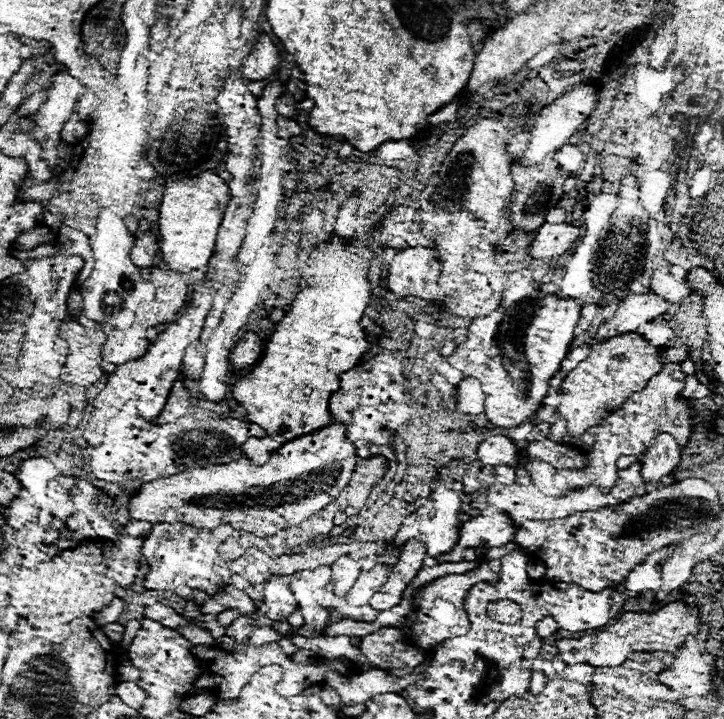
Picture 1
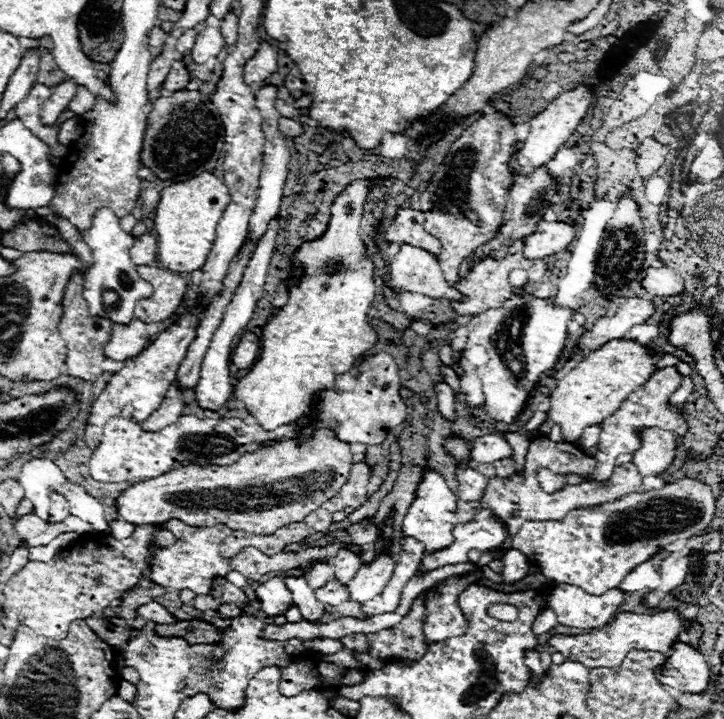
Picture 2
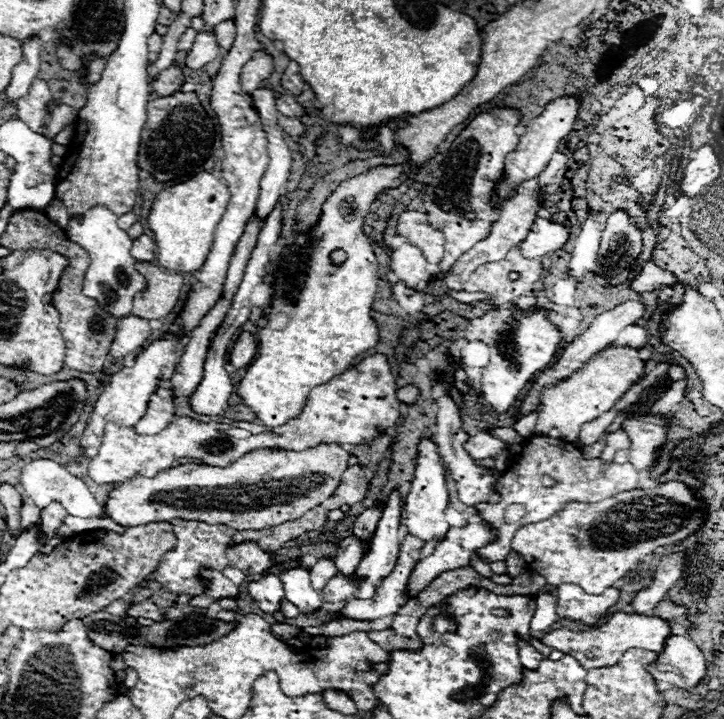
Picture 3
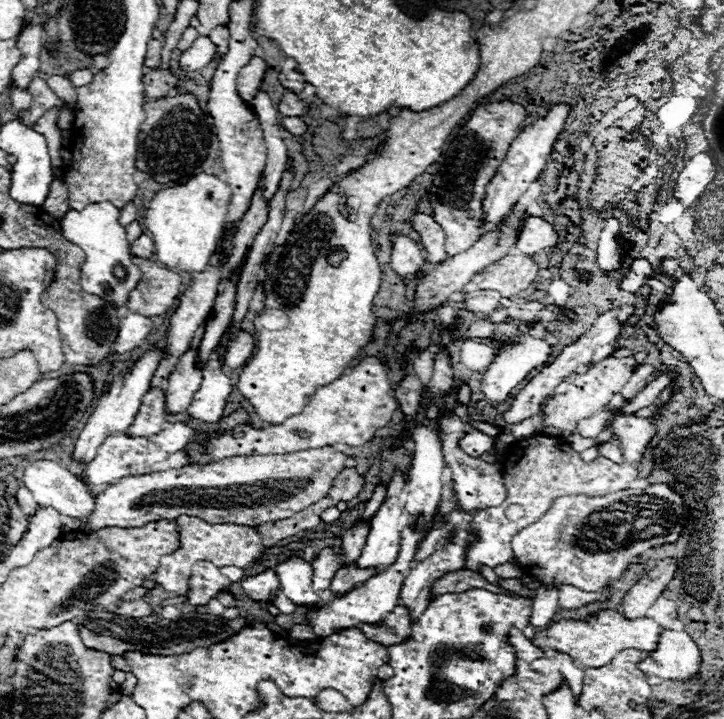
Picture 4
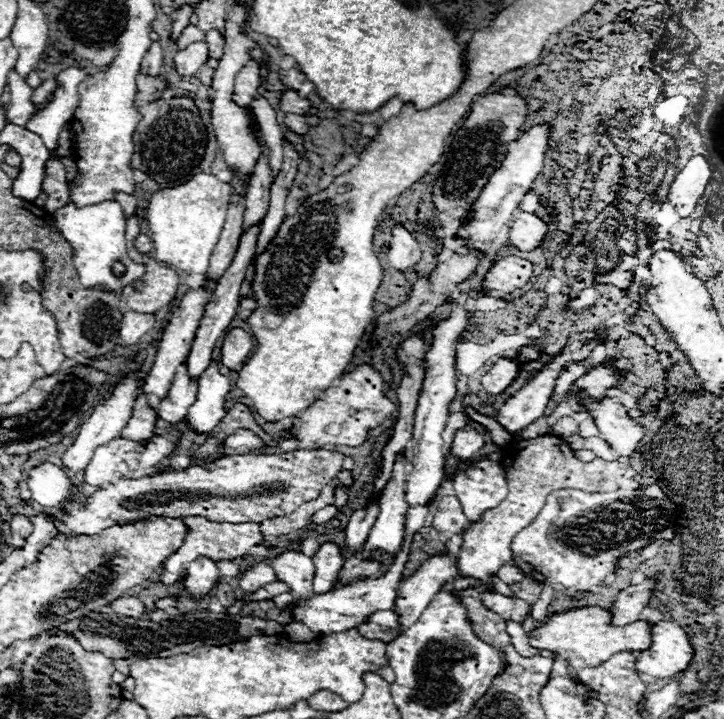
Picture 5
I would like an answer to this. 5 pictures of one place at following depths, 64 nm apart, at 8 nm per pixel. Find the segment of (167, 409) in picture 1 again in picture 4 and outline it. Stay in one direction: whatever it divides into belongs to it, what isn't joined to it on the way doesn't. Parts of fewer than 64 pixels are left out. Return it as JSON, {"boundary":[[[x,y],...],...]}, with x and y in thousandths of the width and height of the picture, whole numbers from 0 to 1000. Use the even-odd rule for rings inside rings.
{"boundary":[[[207,542],[204,551],[196,554],[193,570],[188,576],[188,587],[182,587],[177,604],[180,606],[210,606],[218,604],[229,587],[229,565],[227,565],[227,545]]]}

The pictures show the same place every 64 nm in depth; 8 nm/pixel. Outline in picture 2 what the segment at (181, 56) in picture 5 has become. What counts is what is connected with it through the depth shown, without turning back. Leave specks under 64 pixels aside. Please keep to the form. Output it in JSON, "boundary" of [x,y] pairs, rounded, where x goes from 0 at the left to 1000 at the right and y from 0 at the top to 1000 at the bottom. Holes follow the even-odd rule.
{"boundary":[[[287,36],[285,42],[279,42],[279,45],[273,47],[271,61],[268,61],[262,78],[265,78],[265,83],[268,83],[271,89],[282,89],[287,81],[301,78],[307,67],[309,67],[309,53],[307,53],[304,42]]]}

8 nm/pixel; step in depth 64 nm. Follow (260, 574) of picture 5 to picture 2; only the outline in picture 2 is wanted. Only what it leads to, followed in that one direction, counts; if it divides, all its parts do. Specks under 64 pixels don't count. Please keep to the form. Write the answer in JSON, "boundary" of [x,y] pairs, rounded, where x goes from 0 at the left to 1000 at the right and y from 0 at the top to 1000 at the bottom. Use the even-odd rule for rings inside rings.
{"boundary":[[[384,801],[367,807],[356,815],[354,818],[354,832],[362,840],[362,851],[367,851],[370,857],[392,854],[403,843],[401,823],[398,823],[392,807],[384,804]]]}

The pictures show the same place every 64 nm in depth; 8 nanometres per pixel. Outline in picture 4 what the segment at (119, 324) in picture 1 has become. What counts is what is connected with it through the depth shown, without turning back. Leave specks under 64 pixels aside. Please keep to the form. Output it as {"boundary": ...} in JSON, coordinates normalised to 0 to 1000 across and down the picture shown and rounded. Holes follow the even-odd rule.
{"boundary":[[[152,281],[124,284],[110,295],[97,289],[83,303],[83,320],[91,334],[97,334],[99,339],[108,339],[119,353],[119,362],[116,362],[113,378],[110,378],[113,381],[110,384],[113,403],[122,409],[135,409],[138,414],[144,414],[160,426],[169,426],[177,417],[177,406],[185,403],[188,395],[196,389],[196,378],[191,370],[182,367],[182,353],[180,353],[180,342],[174,334],[174,320],[163,309],[163,298],[166,298],[166,292]],[[157,370],[169,370],[174,376],[174,384],[163,387],[157,381]]]}

